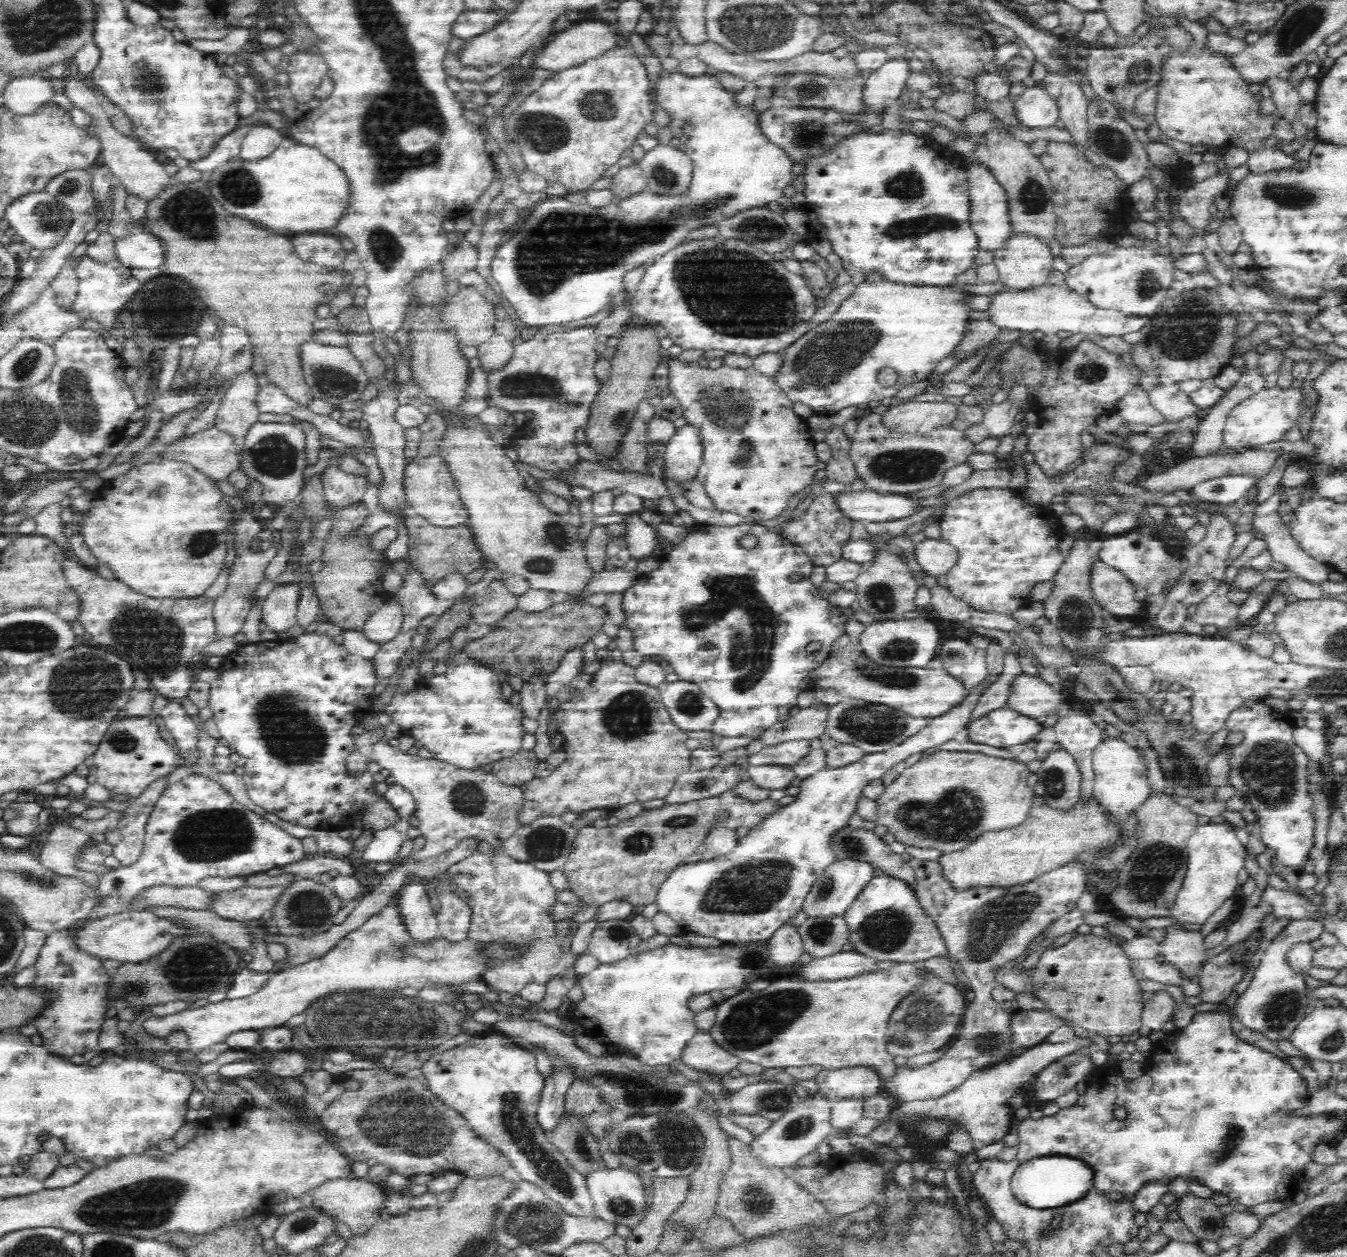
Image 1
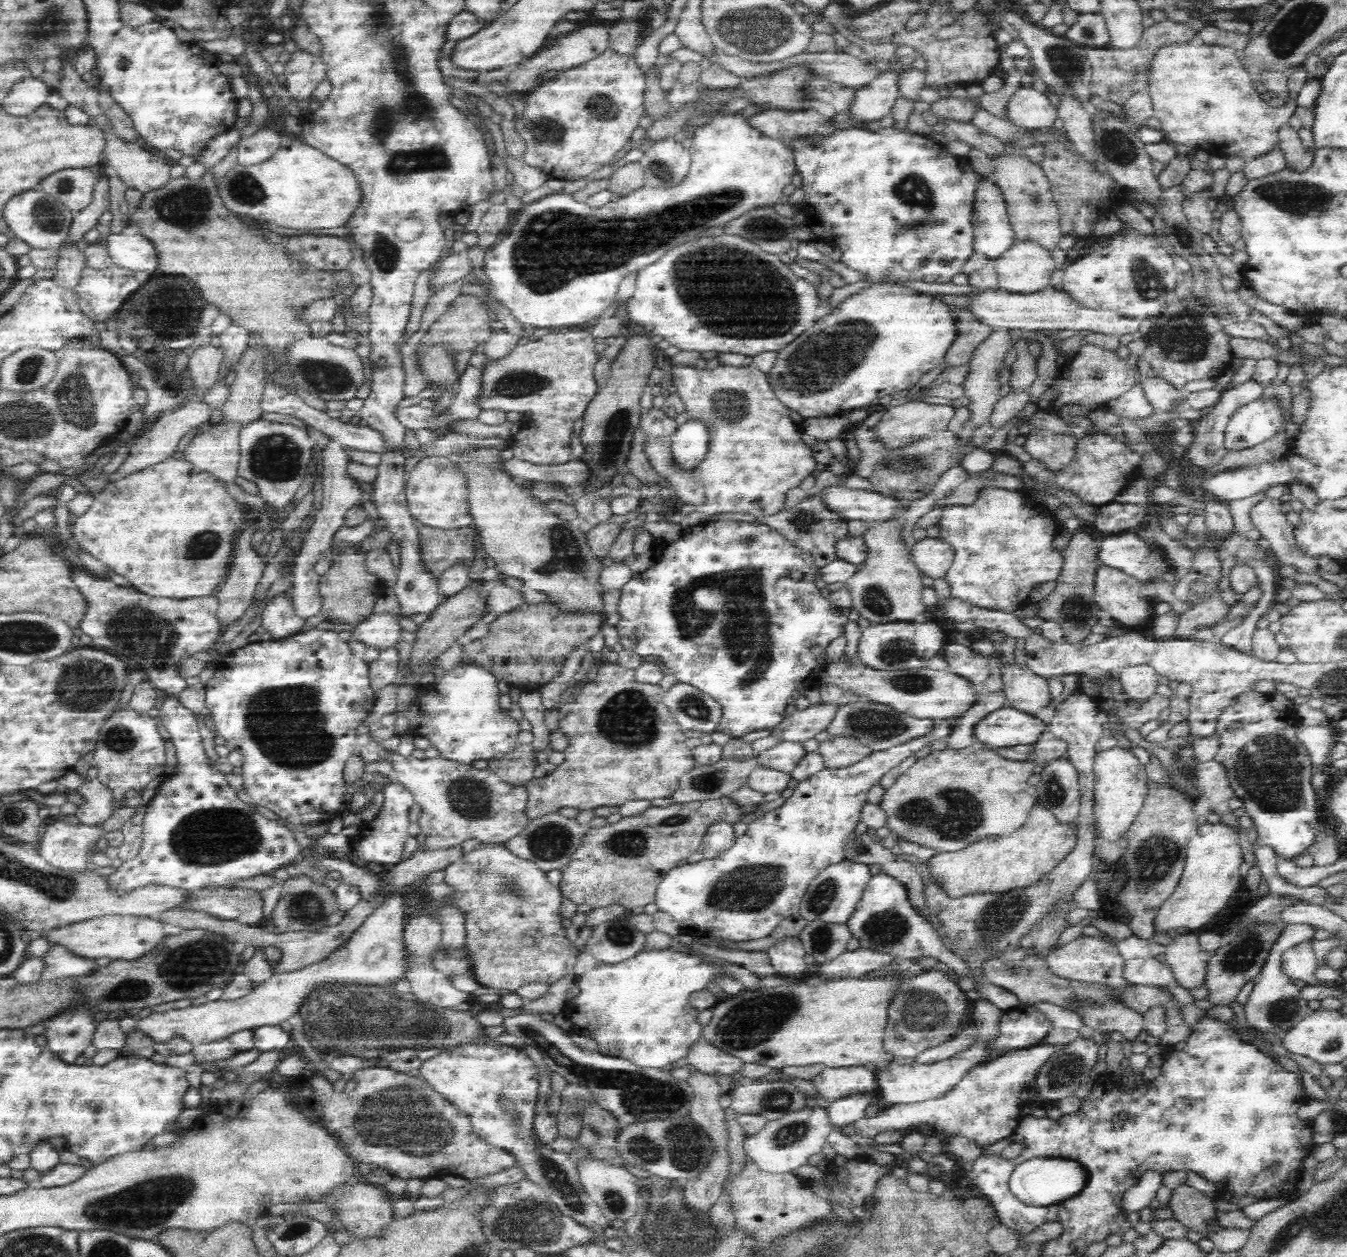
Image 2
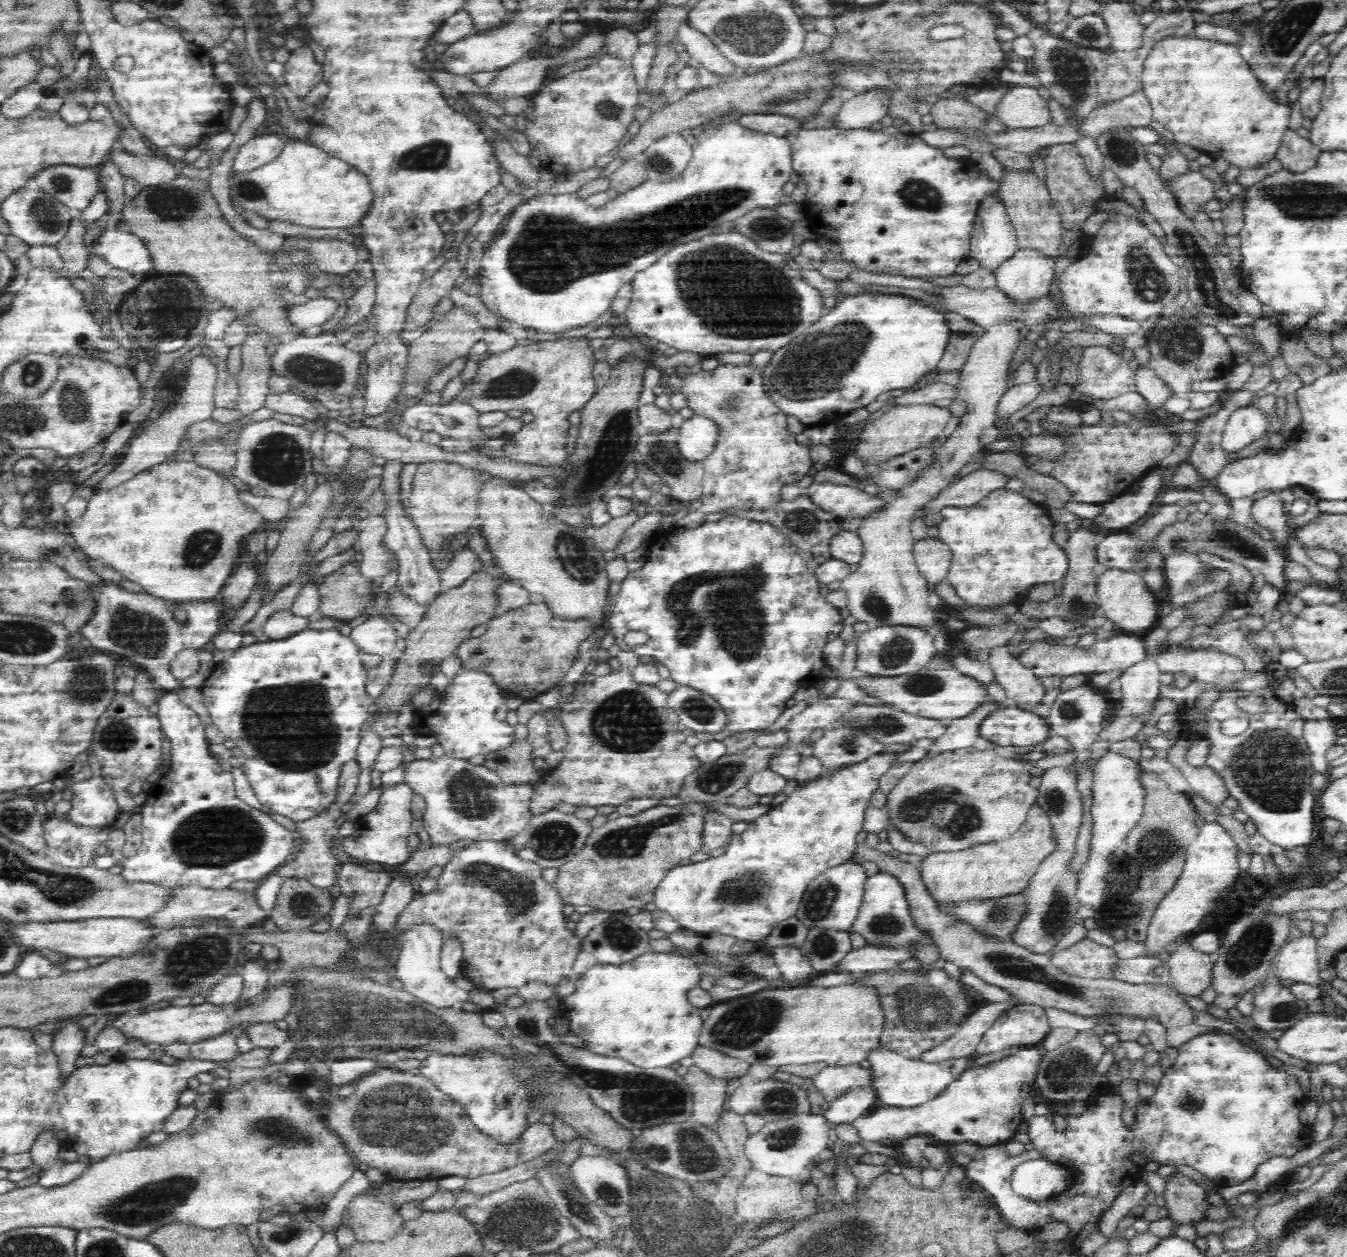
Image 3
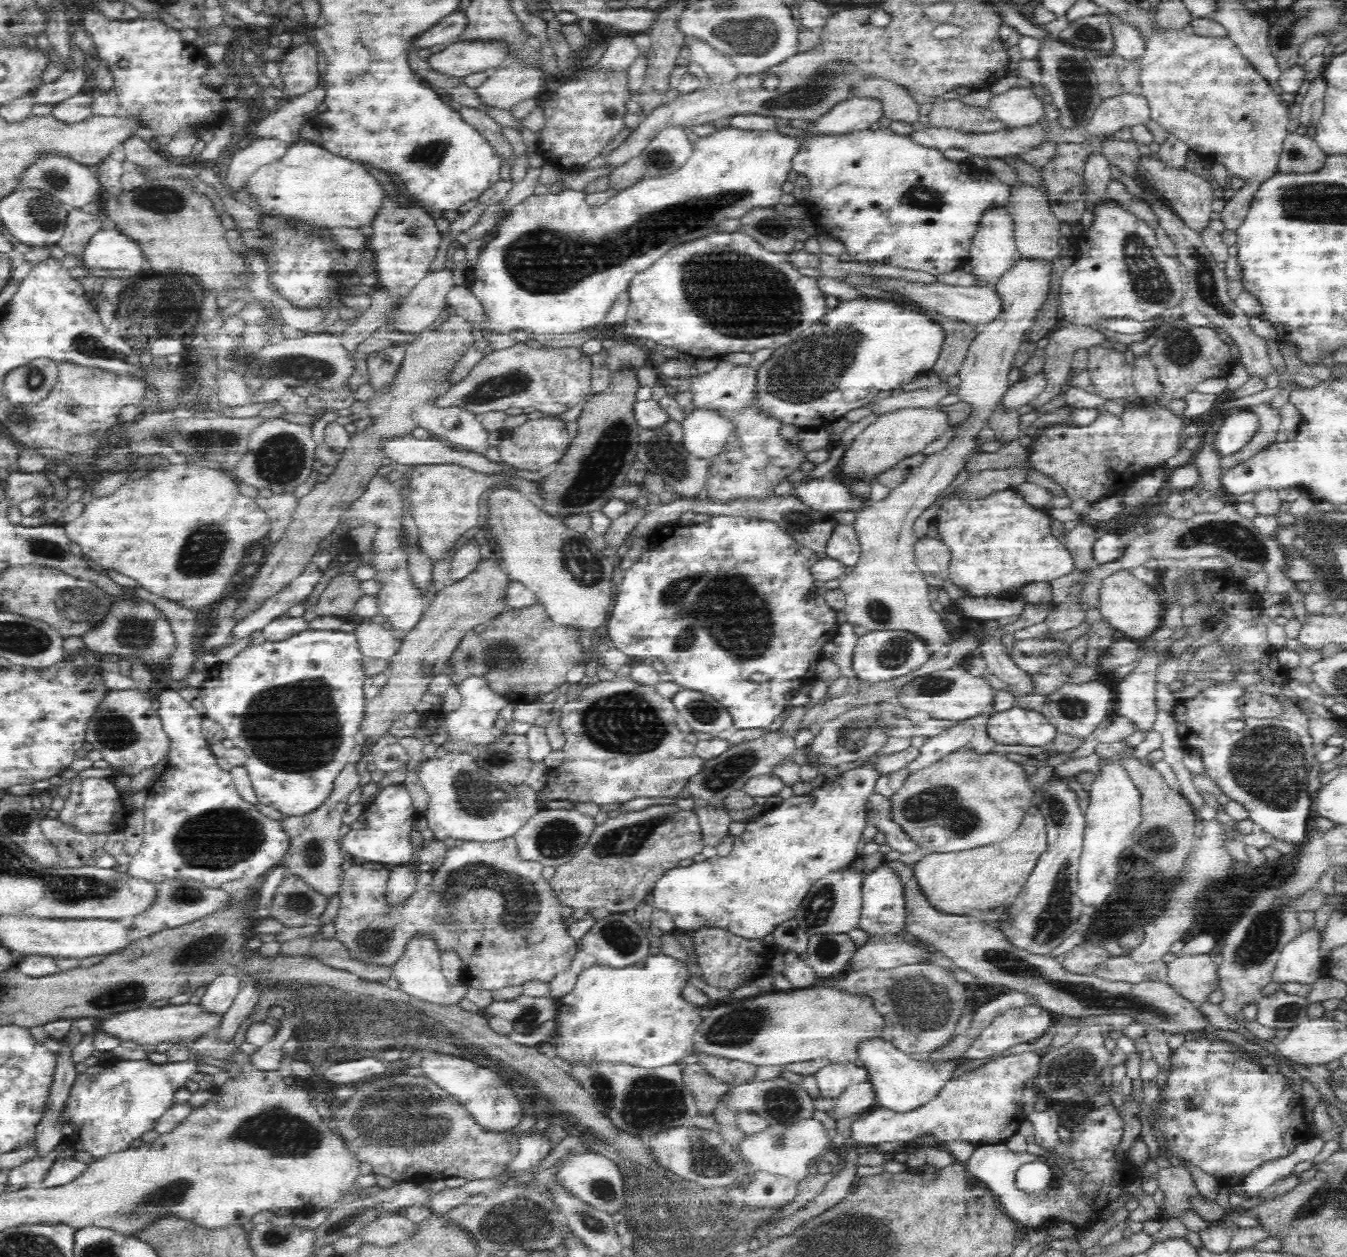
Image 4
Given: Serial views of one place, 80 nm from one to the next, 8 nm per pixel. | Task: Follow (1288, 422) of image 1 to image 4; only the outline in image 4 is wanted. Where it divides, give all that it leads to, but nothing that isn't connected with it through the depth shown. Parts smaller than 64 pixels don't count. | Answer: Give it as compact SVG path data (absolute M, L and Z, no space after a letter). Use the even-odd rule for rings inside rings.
M1230 411L1224 416L1223 425L1213 436L1212 448L1221 458L1232 456L1250 442L1259 426L1258 416L1253 411Z

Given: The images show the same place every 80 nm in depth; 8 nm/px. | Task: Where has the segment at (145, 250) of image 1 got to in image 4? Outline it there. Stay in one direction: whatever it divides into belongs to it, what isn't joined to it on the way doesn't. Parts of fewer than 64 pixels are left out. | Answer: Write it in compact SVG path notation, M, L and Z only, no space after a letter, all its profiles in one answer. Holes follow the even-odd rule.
M115 228L100 230L94 234L86 250L81 253L81 260L86 268L104 269L114 273L118 270L140 272L142 266L146 266L137 244Z

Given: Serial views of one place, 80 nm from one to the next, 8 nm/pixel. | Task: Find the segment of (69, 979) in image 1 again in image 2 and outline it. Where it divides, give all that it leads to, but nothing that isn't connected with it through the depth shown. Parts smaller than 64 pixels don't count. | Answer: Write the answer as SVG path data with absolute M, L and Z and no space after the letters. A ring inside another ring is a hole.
M60 946L50 947L42 959L45 961L44 980L86 976L96 972L94 959L72 955ZM70 1008L64 1014L56 1015L43 1024L46 1030L46 1046L66 1064L82 1055L93 1042L97 1021L94 1012L85 1008Z

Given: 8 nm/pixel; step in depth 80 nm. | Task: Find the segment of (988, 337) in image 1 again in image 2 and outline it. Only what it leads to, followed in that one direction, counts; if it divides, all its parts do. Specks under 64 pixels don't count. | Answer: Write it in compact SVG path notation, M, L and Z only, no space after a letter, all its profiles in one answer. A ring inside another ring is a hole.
M950 306L949 311L955 318L956 340L952 342L942 363L947 368L954 368L968 364L977 345L992 334L992 328L973 318L966 309Z

